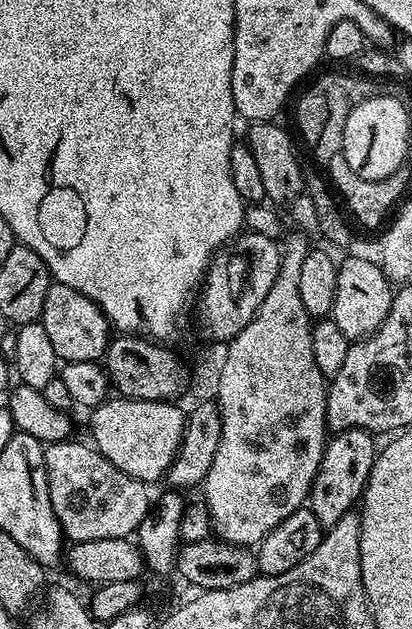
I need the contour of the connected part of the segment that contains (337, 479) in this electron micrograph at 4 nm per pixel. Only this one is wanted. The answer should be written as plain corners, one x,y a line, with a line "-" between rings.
350,428
337,430
327,439
322,464
318,464
306,503
307,509
318,516
321,526
327,528
338,524
338,520
353,513
354,507
363,499
364,485
368,483
370,468
378,453
378,442
376,446
372,438
375,437
369,431

